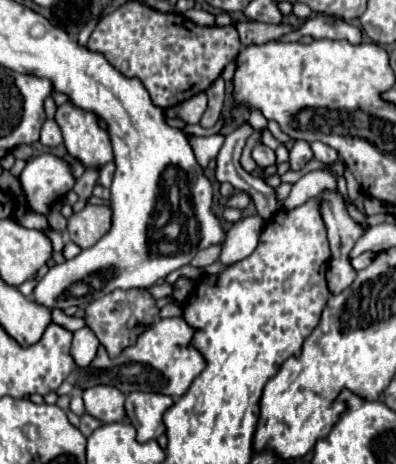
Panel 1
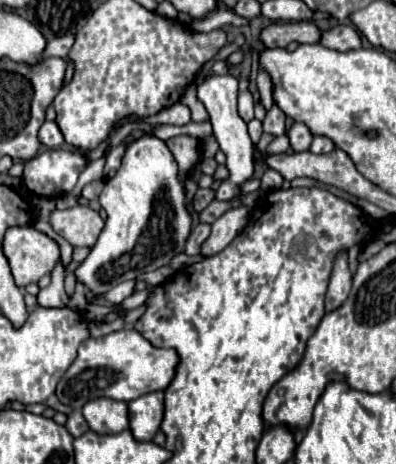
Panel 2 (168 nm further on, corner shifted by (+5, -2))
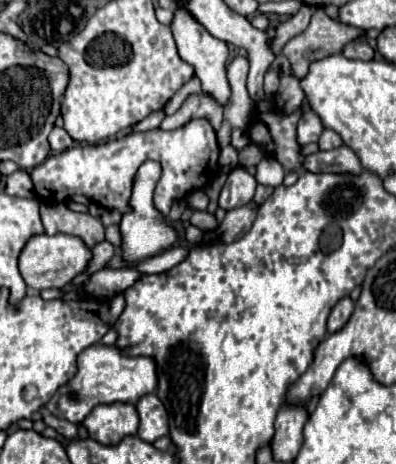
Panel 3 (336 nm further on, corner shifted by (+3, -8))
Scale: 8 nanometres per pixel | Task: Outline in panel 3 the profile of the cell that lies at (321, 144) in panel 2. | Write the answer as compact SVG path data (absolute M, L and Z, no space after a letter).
M323 130L321 138L319 138L319 150L333 150L339 148L343 142L339 138L339 134L335 134L333 130Z

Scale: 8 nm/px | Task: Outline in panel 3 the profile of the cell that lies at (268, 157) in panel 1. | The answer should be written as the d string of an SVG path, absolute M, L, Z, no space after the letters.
M339 146L329 152L315 152L303 160L305 172L333 172L333 174L361 174L361 162L347 146Z

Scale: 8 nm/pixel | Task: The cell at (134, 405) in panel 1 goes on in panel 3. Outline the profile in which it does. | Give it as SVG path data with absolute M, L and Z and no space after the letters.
M147 394L137 402L139 412L139 438L145 442L155 442L161 436L169 434L167 412L161 400L155 394Z

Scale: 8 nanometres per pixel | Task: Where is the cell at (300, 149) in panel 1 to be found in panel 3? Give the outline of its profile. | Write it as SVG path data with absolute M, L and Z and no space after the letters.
M307 108L297 124L297 144L305 146L309 142L317 142L321 132L323 132L323 126L321 126L319 116Z

